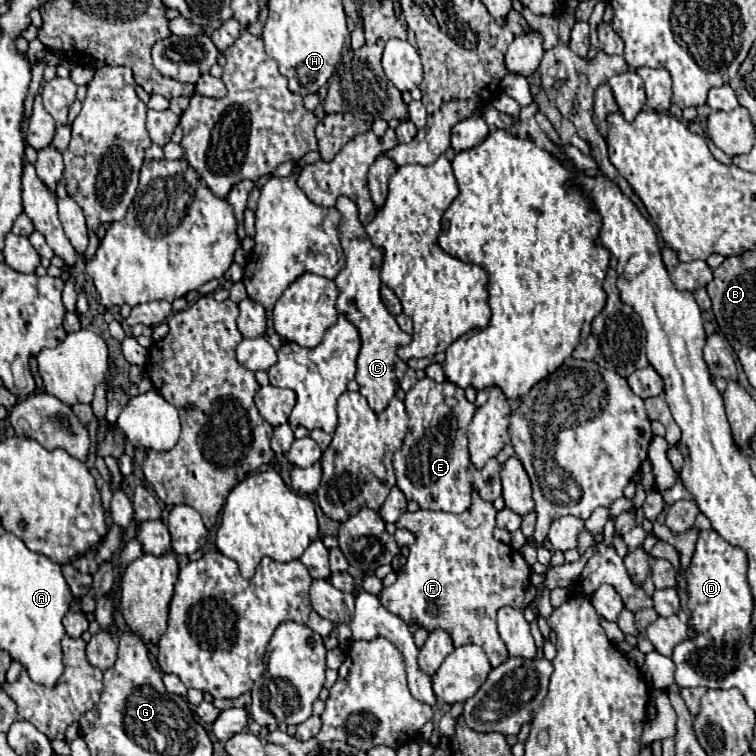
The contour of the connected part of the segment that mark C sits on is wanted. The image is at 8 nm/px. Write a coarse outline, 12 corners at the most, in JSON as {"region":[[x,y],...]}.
{"region":[[349,197],[337,309],[359,329],[355,381],[375,413],[399,389],[411,337],[379,297],[383,249]]}

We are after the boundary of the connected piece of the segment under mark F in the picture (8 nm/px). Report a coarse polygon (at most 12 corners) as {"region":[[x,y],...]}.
{"region":[[495,507],[419,509],[389,613],[453,647],[507,659],[501,607],[525,607],[531,567],[495,541]]}

